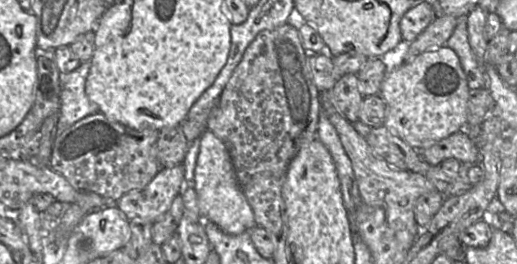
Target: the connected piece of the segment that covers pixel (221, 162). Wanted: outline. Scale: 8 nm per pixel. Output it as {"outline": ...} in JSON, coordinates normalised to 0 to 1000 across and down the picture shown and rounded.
{"outline":[[[406,492],[387,515],[373,712],[381,731],[387,818],[418,848],[433,883],[460,890],[493,856],[491,811],[458,682],[447,591],[435,545]]]}

